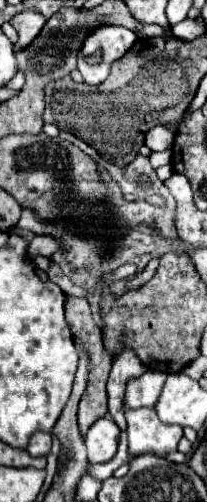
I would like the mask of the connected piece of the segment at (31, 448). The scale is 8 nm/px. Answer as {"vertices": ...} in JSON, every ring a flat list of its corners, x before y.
{"vertices":[[35,432,29,440,27,452,31,456,47,456,47,452,51,450,51,432]]}

